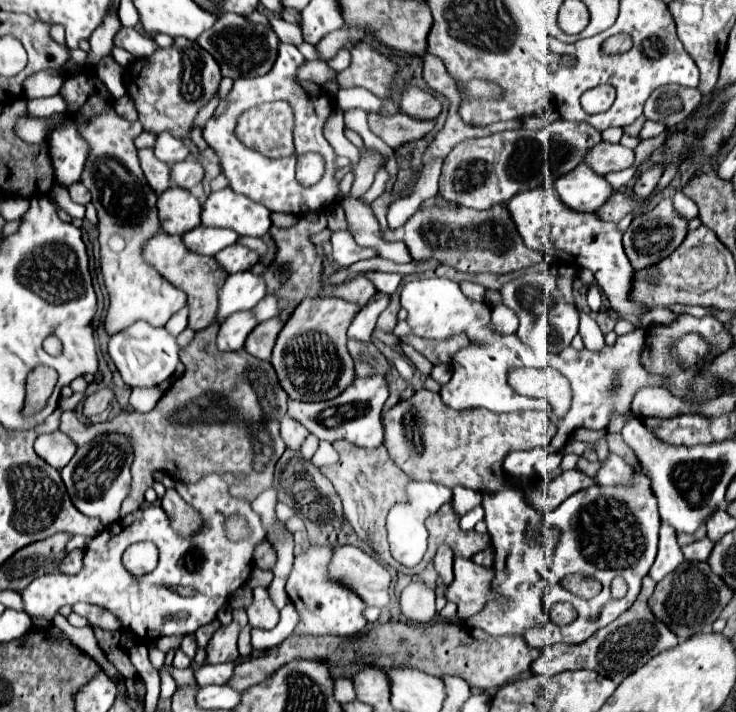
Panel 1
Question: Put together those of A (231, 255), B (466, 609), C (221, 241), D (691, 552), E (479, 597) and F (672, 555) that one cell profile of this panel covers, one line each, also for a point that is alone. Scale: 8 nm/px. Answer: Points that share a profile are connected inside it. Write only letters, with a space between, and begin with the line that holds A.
A
B E
C
D
F

